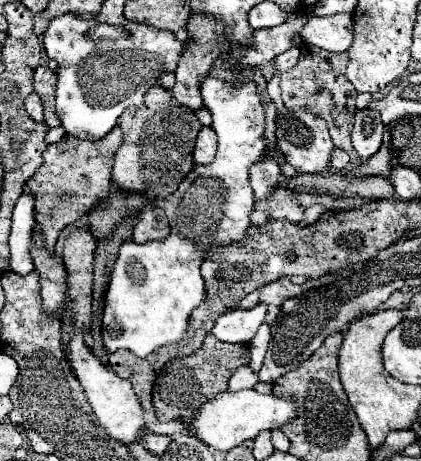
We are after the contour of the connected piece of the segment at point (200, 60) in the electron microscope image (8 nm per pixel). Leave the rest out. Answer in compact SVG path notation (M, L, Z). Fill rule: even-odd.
M193 16L189 18L189 42L185 44L187 52L185 56L181 58L181 64L175 72L177 76L177 82L173 86L173 96L177 98L179 104L185 104L187 108L191 108L193 112L201 110L203 108L203 100L201 100L201 92L199 92L199 82L201 82L201 76L205 76L211 68L211 64L223 56L225 52L225 40L223 40L223 24L221 22L215 22L215 20L209 20L207 16Z

